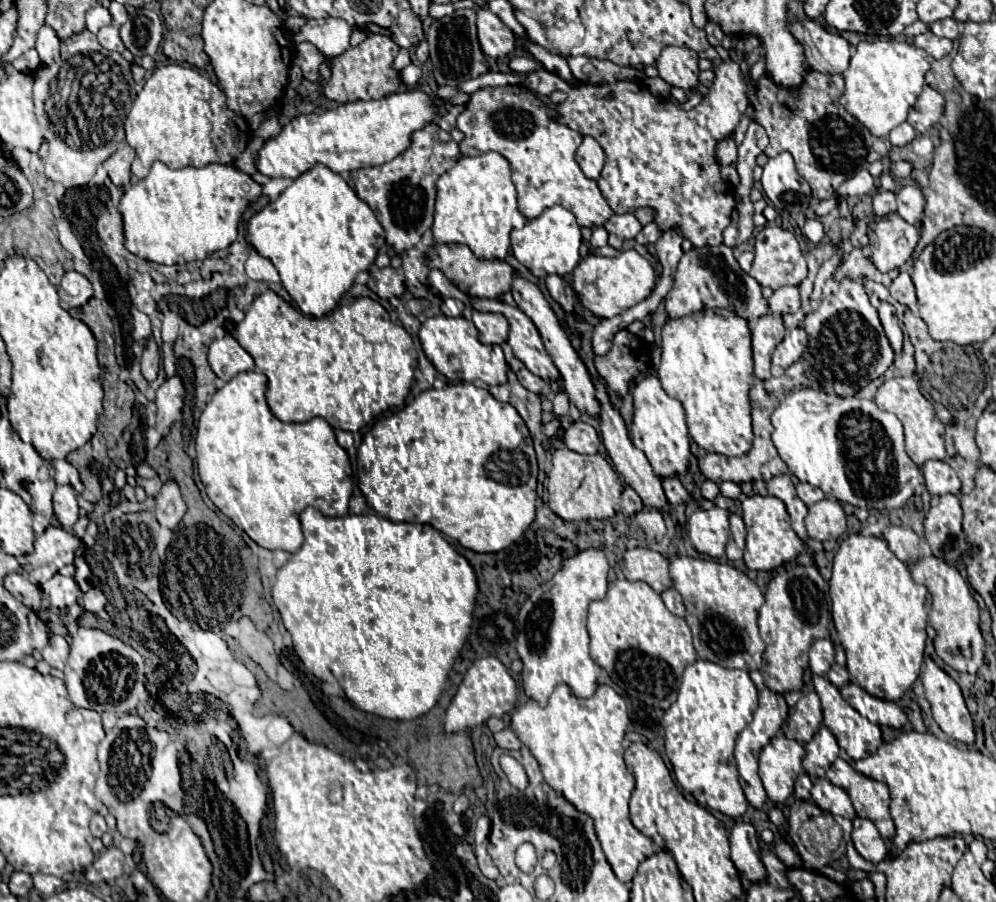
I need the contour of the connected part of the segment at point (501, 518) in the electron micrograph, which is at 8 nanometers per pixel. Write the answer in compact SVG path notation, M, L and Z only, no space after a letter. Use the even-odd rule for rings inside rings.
M461 382L461 384L447 384L441 390L429 388L421 392L411 404L407 404L403 410L397 414L391 414L387 418L381 418L379 422L373 424L373 428L365 434L363 442L357 450L357 478L359 478L359 488L367 502L375 508L375 512L383 518L389 518L393 522L417 522L417 524L431 524L437 528L441 534L459 540L461 546L475 550L475 552L499 552L517 542L523 532L529 528L529 524L535 518L535 498L537 498L537 460L535 460L535 450L529 430L523 422L523 418L517 414L517 410L511 404L503 404L495 400L489 390L477 388L471 382Z

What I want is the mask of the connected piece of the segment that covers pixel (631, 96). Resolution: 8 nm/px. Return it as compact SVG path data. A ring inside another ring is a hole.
M729 60L719 64L715 70L715 80L709 86L709 94L703 96L703 102L685 112L679 110L671 100L653 96L643 82L613 82L613 84L569 84L557 74L547 72L545 68L539 68L531 74L527 74L525 86L533 94L549 96L555 90L561 90L567 94L567 100L557 104L559 122L569 126L571 130L579 134L593 136L599 146L605 152L605 166L601 170L601 176L597 180L601 194L609 202L615 214L635 212L637 208L653 208L657 210L655 222L665 232L669 228L679 228L685 238L693 242L693 246L715 246L723 242L723 228L727 228L731 220L731 212L735 208L735 192L731 186L727 186L721 180L719 164L715 160L715 144L735 130L739 124L747 104L747 80L741 74L741 68L737 62Z

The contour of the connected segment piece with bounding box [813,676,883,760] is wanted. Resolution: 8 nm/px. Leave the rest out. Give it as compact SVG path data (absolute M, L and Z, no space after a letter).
M815 676L813 684L815 684L815 692L819 694L821 706L823 706L823 716L825 716L823 726L827 726L833 732L833 736L837 738L837 744L847 752L847 756L851 760L861 760L861 758L867 758L867 756L875 754L877 748L883 744L881 728L877 724L871 724L859 712L855 712L855 708L851 708L851 704L847 704L847 700L841 696L839 688L835 688L827 678L823 678L823 676L817 678Z

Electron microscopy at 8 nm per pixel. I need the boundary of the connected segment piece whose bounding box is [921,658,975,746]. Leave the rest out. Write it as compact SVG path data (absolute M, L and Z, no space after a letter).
M927 658L921 682L939 728L951 736L953 742L971 746L975 742L975 728L961 688L955 684L955 680L945 674L931 658Z

